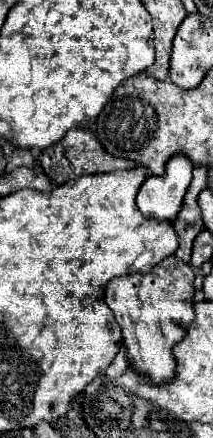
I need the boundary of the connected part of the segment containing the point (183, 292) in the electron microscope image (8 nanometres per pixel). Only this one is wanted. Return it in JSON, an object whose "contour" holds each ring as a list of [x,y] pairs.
{"contour":[[[175,255],[163,259],[149,273],[125,275],[113,279],[105,289],[105,303],[115,313],[115,321],[121,327],[123,345],[127,349],[129,367],[147,377],[153,385],[169,383],[177,375],[177,361],[173,347],[185,339],[187,325],[193,323],[193,271],[187,263]]]}

